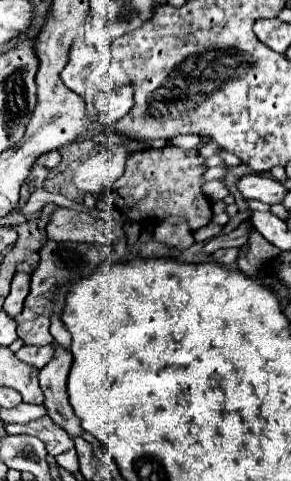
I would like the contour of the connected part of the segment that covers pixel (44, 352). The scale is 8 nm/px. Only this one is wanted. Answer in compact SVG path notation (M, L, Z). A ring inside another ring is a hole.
M26 345L16 353L16 357L36 369L42 369L52 359L52 345L40 347L40 349L28 349Z

